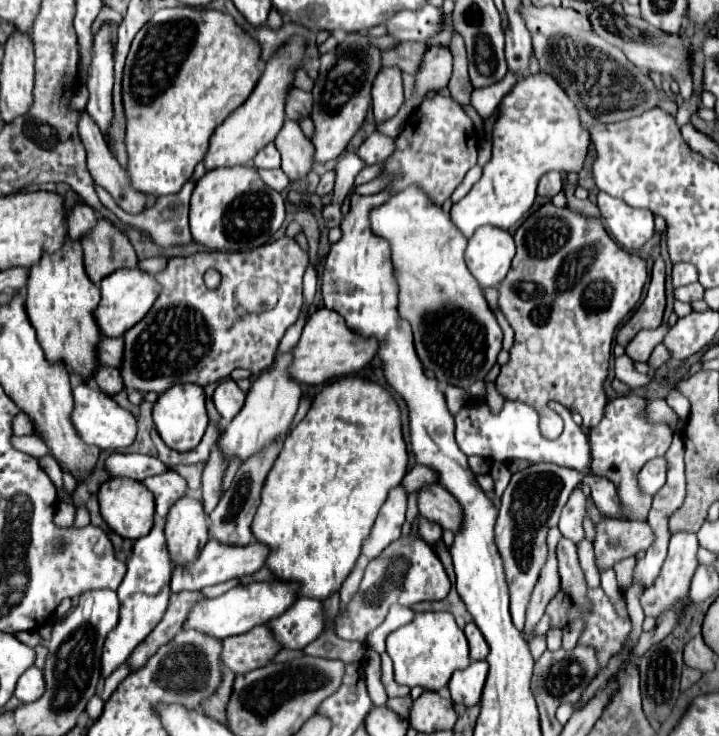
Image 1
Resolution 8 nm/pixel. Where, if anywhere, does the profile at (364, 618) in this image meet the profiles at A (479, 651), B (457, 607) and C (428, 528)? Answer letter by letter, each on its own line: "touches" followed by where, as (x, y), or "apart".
A: apart
B: touches (433, 600)
C: touches (424, 539)

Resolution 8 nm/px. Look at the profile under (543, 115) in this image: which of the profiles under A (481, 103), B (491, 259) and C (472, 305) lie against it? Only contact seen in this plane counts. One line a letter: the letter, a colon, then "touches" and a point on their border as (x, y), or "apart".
A: touches (506, 93)
B: touches (489, 225)
C: touches (457, 226)

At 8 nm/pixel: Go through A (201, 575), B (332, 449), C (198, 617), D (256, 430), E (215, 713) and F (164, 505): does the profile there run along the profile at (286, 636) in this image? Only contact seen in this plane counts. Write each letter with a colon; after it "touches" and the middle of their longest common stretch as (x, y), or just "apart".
A: apart
B: touches (310, 597)
C: touches (282, 613)
D: apart
E: apart
F: apart

